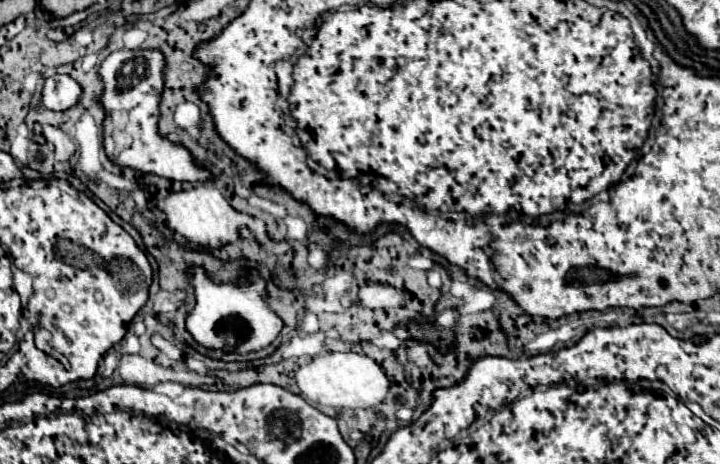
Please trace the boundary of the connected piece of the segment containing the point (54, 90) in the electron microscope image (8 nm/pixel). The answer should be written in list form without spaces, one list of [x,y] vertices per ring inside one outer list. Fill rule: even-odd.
[[[55,74],[45,80],[43,86],[43,106],[55,112],[77,106],[81,98],[81,86],[69,74]]]

